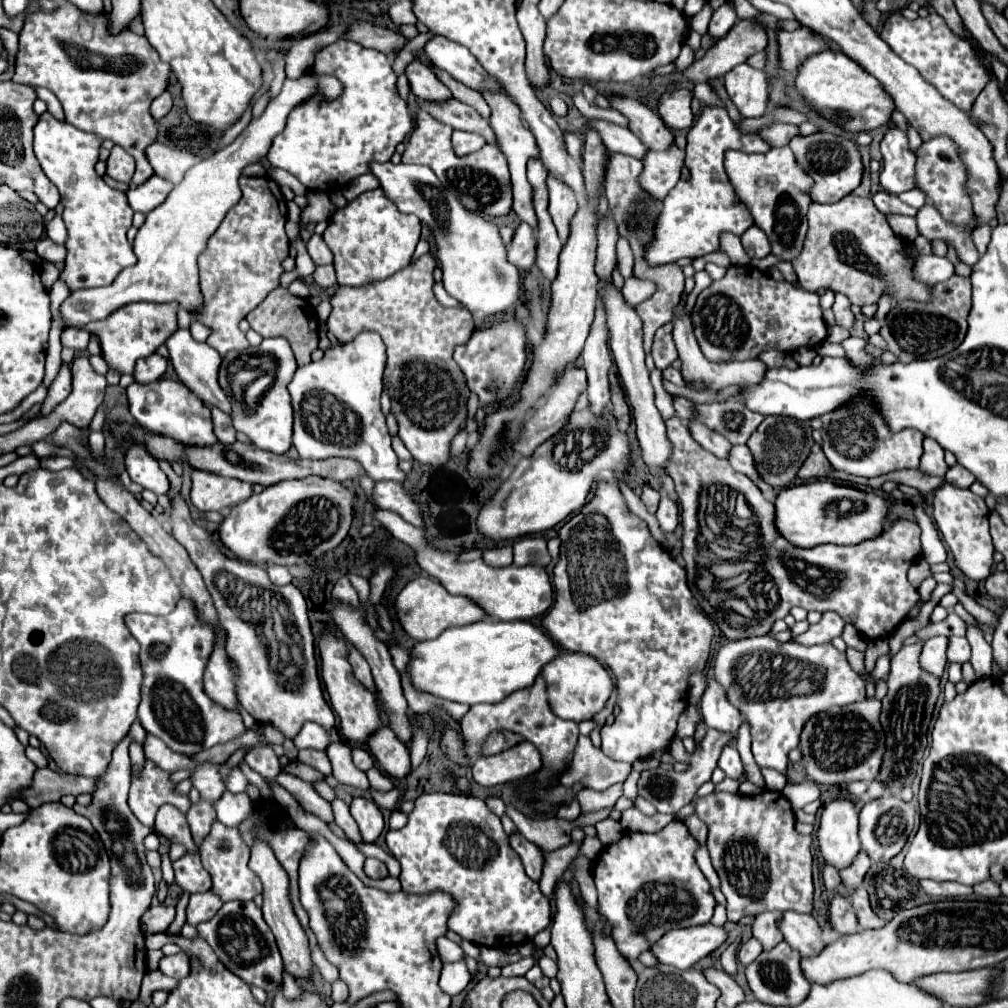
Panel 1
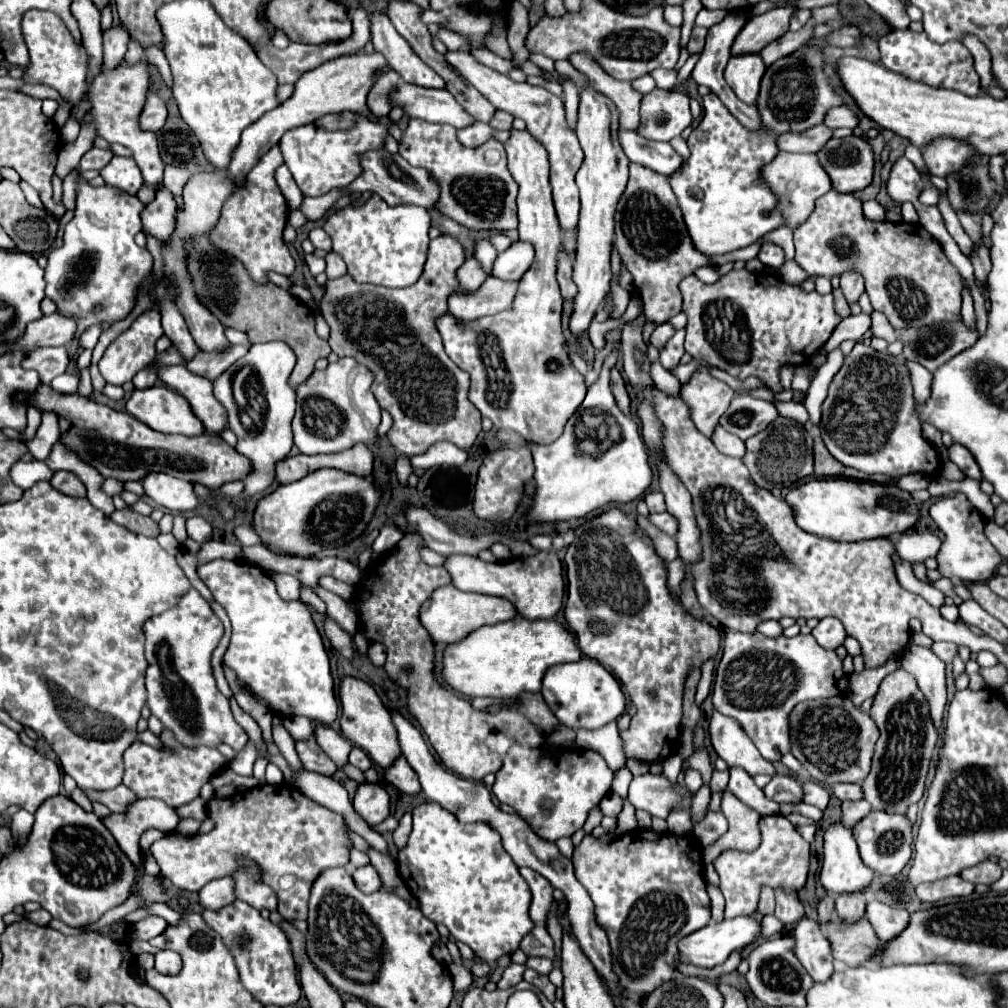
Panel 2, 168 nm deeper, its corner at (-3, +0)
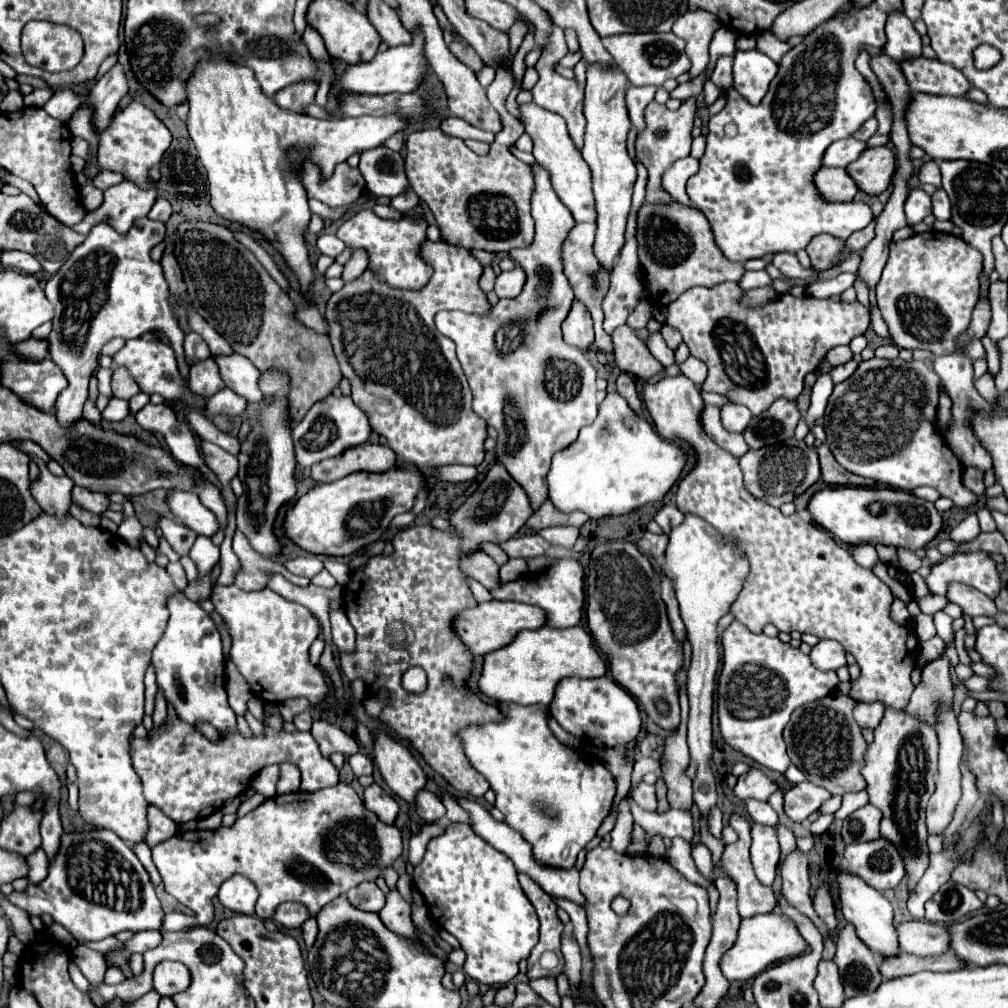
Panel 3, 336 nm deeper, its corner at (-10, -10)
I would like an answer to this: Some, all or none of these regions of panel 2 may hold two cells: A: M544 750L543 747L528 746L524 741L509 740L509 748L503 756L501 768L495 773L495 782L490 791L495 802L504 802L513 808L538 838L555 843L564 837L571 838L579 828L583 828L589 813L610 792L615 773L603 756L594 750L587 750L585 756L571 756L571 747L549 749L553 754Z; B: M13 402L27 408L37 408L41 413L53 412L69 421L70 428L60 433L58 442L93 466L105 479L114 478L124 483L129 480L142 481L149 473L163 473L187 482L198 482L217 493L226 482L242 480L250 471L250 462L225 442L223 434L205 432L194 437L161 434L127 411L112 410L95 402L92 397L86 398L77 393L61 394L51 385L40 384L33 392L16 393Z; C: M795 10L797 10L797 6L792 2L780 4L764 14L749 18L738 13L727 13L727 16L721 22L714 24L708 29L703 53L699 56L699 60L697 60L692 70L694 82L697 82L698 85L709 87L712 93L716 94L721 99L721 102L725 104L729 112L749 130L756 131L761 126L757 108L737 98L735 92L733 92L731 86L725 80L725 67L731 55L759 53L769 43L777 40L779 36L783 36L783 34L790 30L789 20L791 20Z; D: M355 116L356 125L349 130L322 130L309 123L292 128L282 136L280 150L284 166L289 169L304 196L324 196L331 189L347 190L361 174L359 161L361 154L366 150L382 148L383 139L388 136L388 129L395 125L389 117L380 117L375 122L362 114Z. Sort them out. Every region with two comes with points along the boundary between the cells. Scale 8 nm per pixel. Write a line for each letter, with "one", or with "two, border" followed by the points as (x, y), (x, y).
A: one
B: one
C: two, border (748, 18), (732, 43), (732, 54)
D: one

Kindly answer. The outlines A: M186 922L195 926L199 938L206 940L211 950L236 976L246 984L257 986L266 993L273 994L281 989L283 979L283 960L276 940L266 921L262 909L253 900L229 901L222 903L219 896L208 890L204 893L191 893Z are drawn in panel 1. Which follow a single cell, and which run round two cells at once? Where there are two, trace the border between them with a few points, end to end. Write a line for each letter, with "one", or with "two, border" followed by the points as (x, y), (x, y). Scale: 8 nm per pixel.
A: two, border (223, 903), (209, 919), (201, 921), (195, 926)

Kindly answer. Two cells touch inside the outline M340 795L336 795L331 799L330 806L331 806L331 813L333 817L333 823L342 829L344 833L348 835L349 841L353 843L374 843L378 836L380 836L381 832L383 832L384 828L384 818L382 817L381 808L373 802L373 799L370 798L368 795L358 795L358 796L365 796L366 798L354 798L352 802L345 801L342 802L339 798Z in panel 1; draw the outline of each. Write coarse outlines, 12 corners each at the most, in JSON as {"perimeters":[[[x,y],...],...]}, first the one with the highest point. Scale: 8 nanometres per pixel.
{"perimeters":[[[336,795],[331,799],[333,823],[348,835],[349,841],[362,843],[358,825],[348,802]],[[368,795],[349,800],[363,842],[374,843],[384,828],[381,808]]]}

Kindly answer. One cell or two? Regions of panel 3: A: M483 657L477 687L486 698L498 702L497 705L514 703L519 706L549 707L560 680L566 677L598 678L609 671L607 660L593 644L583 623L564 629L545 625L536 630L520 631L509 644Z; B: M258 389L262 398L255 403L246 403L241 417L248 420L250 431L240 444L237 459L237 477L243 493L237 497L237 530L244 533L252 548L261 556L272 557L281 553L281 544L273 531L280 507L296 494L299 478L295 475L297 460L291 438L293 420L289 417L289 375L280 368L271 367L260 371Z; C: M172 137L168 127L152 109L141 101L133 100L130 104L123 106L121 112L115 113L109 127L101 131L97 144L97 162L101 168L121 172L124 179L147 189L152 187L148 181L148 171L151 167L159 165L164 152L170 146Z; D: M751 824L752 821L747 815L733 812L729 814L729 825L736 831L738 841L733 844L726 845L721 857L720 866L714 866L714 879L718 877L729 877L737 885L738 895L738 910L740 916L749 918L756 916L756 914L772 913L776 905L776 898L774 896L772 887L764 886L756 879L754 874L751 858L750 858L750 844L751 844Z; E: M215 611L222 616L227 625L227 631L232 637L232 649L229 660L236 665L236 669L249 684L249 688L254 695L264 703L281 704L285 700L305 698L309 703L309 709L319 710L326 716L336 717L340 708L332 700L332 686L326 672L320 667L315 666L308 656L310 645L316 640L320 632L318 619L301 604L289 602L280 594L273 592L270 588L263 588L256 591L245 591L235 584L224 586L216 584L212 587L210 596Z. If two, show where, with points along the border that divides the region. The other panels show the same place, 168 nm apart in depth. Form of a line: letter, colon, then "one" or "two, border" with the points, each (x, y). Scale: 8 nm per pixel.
A: one
B: one
C: one
D: one
E: one

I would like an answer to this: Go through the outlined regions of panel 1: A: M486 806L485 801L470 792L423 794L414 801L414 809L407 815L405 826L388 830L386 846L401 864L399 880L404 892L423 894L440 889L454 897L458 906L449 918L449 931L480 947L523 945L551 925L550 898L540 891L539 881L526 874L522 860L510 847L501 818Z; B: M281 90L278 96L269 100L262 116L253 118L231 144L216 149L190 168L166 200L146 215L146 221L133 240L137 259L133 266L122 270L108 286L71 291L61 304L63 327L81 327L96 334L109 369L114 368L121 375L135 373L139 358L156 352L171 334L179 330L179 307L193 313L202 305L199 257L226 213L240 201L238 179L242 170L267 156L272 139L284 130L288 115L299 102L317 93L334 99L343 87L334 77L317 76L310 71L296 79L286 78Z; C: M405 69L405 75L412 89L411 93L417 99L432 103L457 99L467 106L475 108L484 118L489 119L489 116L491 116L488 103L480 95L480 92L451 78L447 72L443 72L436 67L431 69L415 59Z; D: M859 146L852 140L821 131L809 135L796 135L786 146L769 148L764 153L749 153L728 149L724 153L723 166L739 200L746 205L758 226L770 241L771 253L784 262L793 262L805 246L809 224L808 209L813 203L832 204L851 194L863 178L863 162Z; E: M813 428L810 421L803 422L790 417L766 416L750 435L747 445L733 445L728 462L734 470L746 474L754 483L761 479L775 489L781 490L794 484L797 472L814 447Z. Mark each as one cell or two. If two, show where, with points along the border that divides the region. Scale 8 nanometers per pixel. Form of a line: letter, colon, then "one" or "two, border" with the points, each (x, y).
A: one
B: two, border (179, 306), (175, 301), (133, 301), (114, 309), (102, 319), (89, 321), (80, 326)
C: two, border (433, 69), (432, 71), (450, 91), (453, 98)
D: two, border (787, 145), (795, 161), (810, 177), (811, 182), (808, 187), (808, 195), (812, 203)
E: two, border (747, 444), (754, 461), (761, 478)

